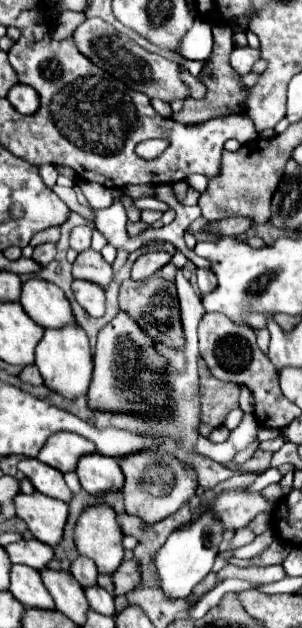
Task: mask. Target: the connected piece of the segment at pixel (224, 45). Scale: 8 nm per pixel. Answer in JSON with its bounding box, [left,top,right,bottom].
[172,22,248,124]

